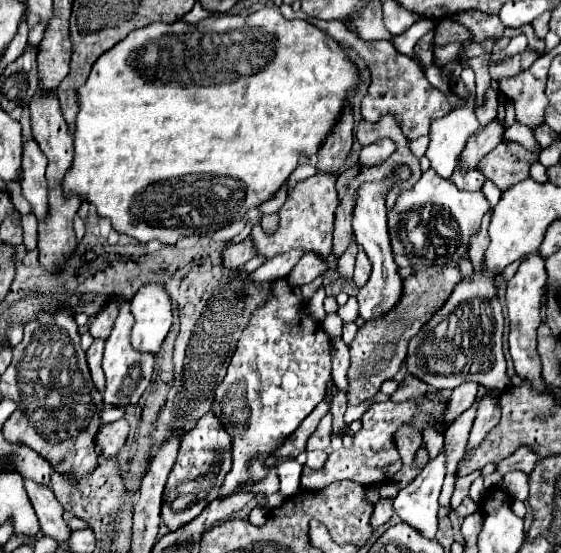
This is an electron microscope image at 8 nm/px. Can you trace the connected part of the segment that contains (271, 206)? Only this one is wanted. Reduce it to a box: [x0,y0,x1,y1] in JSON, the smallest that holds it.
[259,185,287,215]

